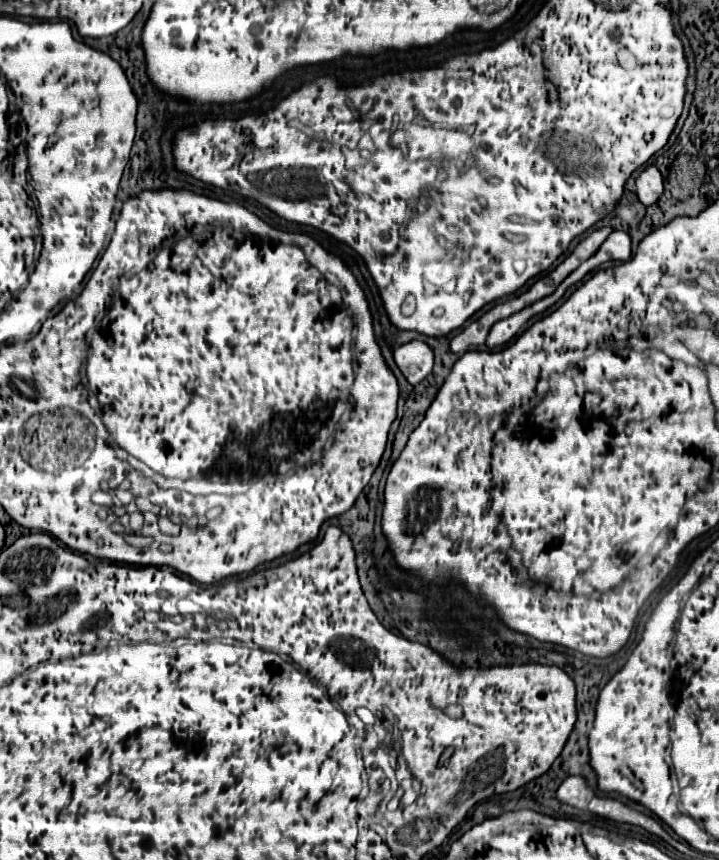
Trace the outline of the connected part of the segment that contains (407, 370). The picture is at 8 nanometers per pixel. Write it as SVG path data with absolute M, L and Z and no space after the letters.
M411 340L399 346L395 352L395 364L405 374L409 384L419 384L433 368L433 348L423 340Z

